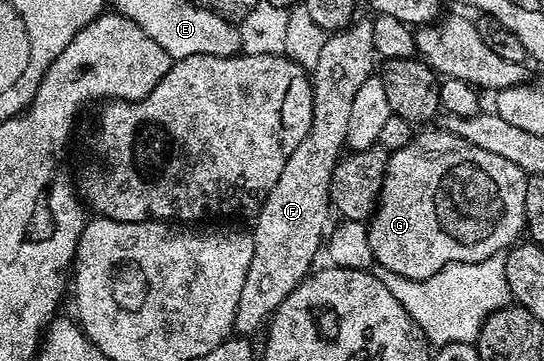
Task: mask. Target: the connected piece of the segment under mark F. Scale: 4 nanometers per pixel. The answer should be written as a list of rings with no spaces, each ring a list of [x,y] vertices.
[[[369,17],[356,18],[349,27],[331,33],[320,50],[319,61],[310,72],[312,124],[308,126],[308,134],[304,134],[300,146],[292,150],[292,158],[288,158],[280,178],[276,178],[276,186],[272,186],[253,221],[252,266],[248,266],[248,278],[244,278],[244,290],[240,290],[234,319],[234,332],[239,336],[253,337],[253,332],[261,324],[263,327],[284,298],[288,298],[294,287],[306,279],[318,247],[323,247],[324,233],[328,228],[326,211],[330,212],[332,208],[330,179],[346,148],[348,122],[352,119],[356,92],[373,75],[374,60],[373,24]]]

